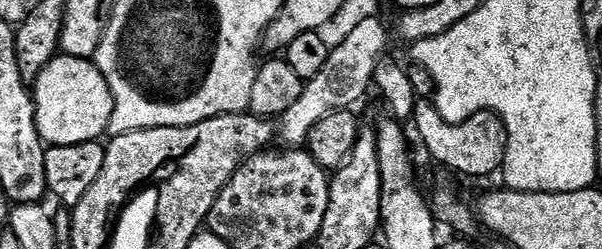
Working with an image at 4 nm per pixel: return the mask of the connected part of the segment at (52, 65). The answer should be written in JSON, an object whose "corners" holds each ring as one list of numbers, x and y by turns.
{"corners":[[60,53,49,61,34,84,36,124,45,144,78,145,95,143,108,130,114,113,114,97,106,77,92,59,79,59]]}

